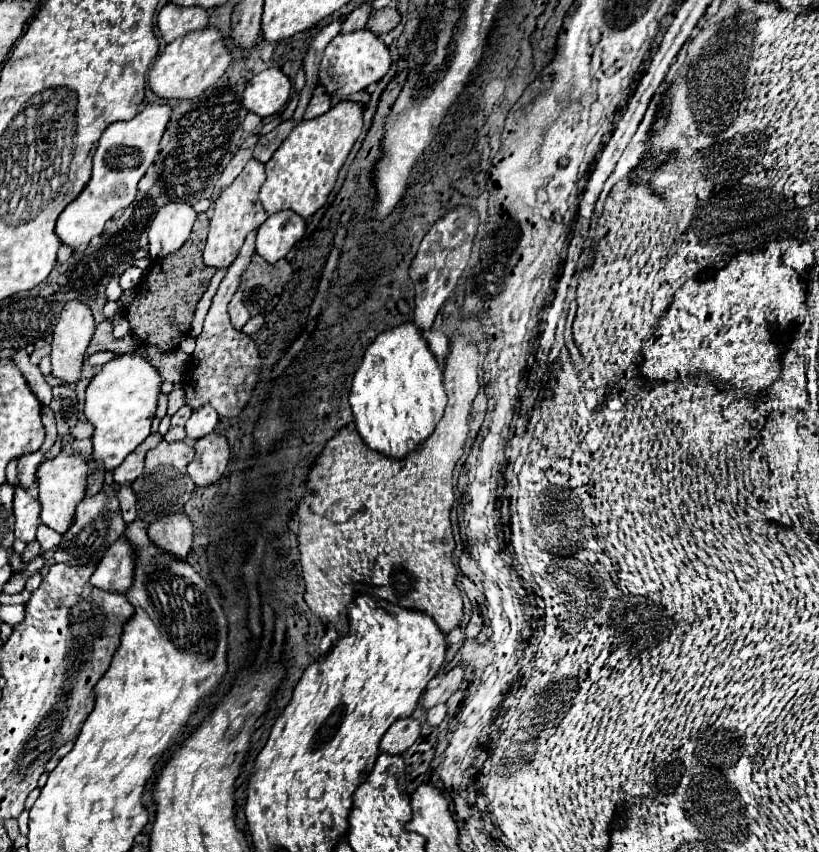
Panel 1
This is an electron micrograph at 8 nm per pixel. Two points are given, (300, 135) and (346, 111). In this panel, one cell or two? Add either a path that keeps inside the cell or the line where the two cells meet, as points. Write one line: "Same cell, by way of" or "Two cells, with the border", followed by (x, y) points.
Same cell, by way of (323, 123)

